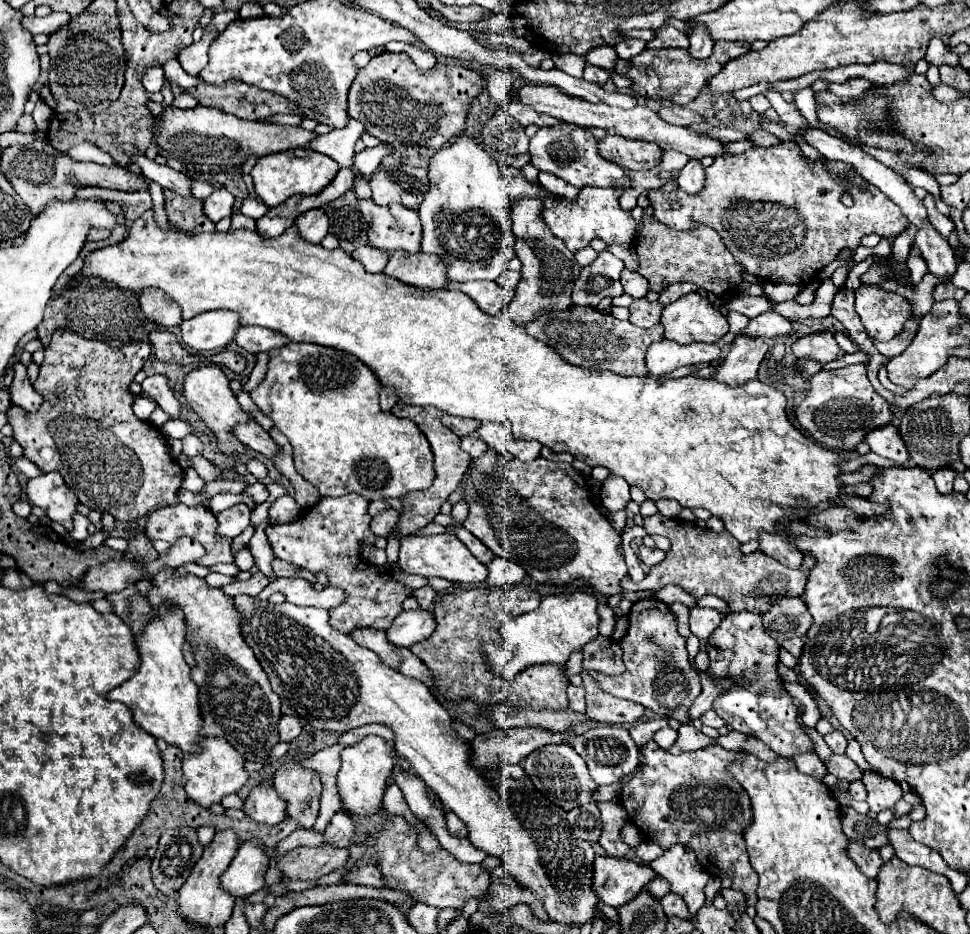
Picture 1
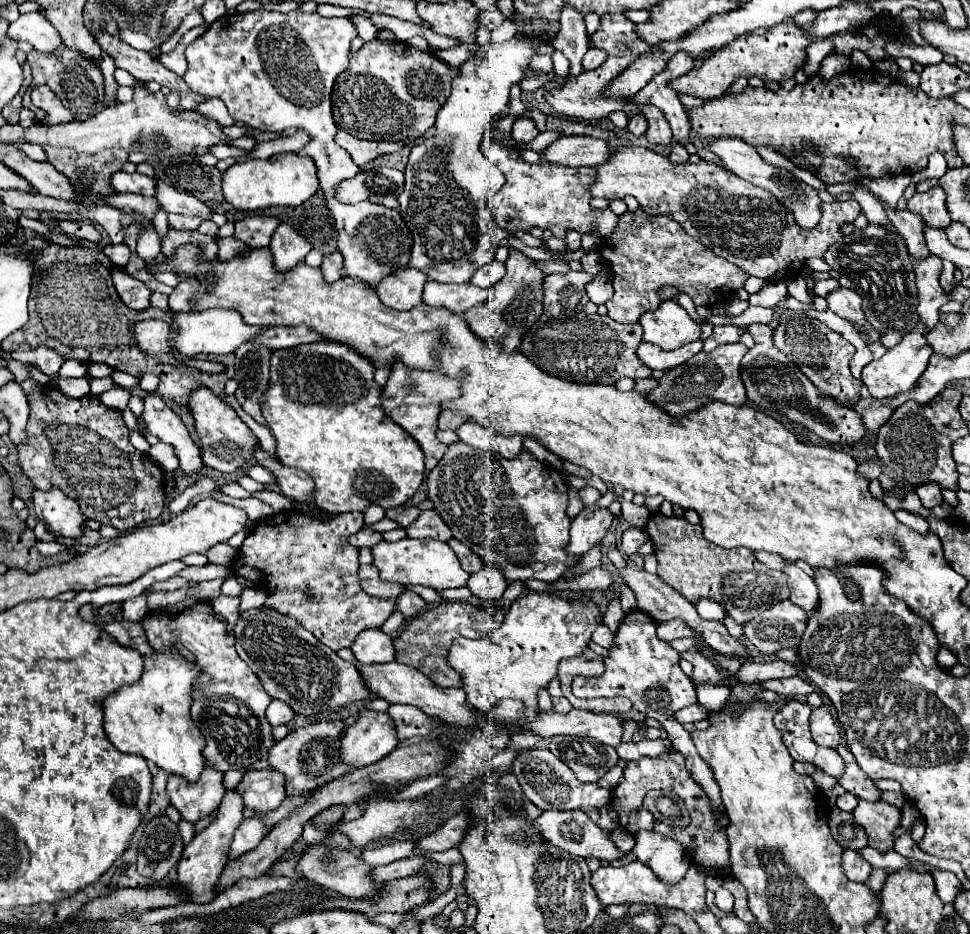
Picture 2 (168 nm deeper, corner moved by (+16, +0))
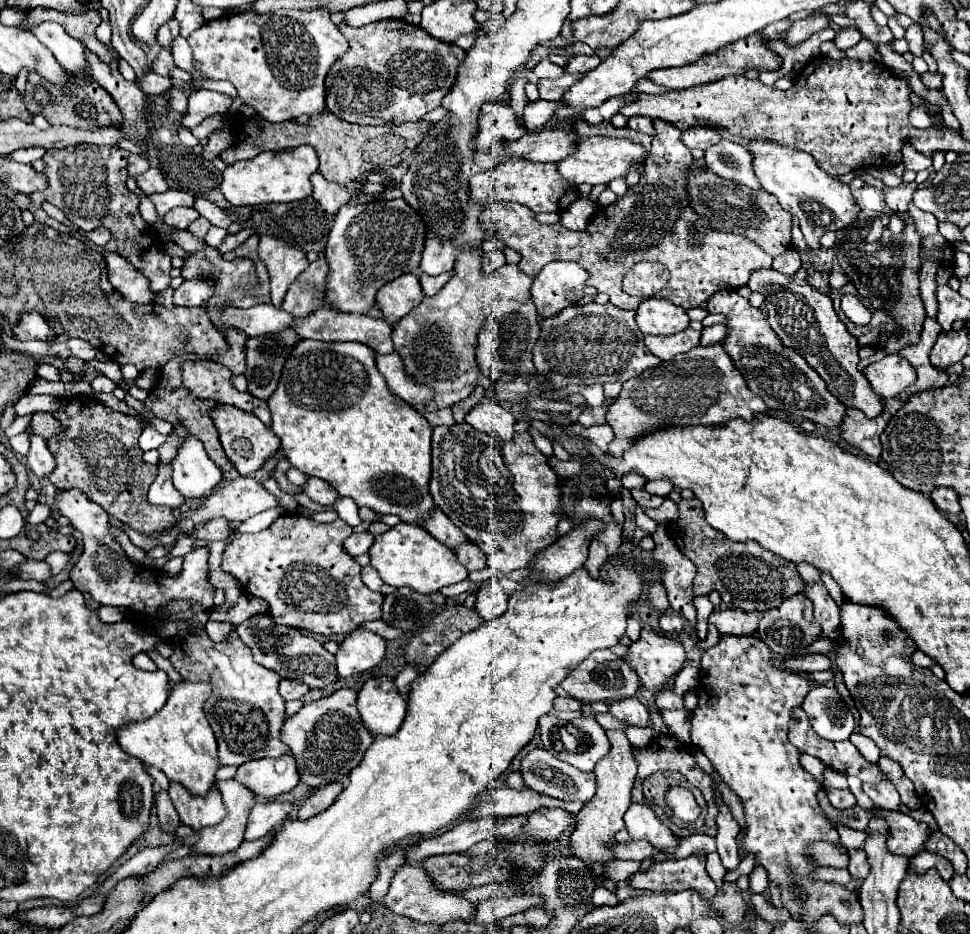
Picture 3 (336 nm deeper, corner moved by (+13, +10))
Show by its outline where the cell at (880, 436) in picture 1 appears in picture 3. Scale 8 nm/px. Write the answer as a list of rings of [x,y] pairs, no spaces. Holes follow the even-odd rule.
[[[719,290],[707,300],[707,310],[727,316],[727,338],[723,340],[723,346],[735,368],[743,374],[747,386],[771,406],[771,410],[783,410],[825,428],[839,428],[843,424],[847,412],[843,402],[827,390],[825,382],[811,370],[801,354],[781,344],[759,308],[753,308],[749,300],[735,290]]]

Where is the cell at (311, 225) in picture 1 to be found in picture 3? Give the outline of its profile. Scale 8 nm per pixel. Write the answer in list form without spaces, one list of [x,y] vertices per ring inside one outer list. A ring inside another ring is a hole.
[[[263,234],[259,240],[259,258],[267,266],[271,276],[271,302],[281,306],[285,292],[293,284],[293,280],[309,266],[303,250],[283,238]]]

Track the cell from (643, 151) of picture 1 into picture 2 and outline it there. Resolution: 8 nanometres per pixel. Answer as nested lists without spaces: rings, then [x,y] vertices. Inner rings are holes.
[[[560,136],[540,152],[542,162],[560,166],[598,166],[610,156],[608,142],[590,136]]]

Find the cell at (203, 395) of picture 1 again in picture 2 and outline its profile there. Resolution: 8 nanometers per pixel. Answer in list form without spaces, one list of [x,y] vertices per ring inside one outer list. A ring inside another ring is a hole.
[[[198,388],[190,394],[188,408],[196,420],[196,430],[200,434],[204,466],[224,474],[232,474],[242,470],[244,464],[252,460],[252,452],[258,448],[258,438],[226,402],[216,398],[208,388]]]

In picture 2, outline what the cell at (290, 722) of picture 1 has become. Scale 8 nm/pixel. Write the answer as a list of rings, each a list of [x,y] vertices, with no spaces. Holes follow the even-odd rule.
[[[272,700],[266,710],[266,718],[270,726],[280,726],[280,724],[288,724],[294,718],[294,712],[282,700]]]

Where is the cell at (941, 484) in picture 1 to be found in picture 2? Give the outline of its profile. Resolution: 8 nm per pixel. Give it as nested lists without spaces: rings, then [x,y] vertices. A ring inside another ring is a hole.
[[[924,484],[924,486],[916,488],[916,494],[920,496],[920,502],[924,508],[934,508],[934,506],[944,502],[938,484]]]

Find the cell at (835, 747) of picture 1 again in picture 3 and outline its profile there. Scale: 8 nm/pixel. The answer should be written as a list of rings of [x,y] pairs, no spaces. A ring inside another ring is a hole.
[[[815,686],[803,700],[801,704],[805,708],[805,712],[809,714],[809,722],[813,726],[813,730],[823,736],[825,740],[849,740],[853,728],[855,728],[855,720],[853,714],[847,710],[845,702],[841,700],[839,692],[835,688],[827,688],[827,686]]]

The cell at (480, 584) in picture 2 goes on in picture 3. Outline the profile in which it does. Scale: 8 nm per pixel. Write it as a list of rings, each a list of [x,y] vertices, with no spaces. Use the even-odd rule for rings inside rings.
[[[493,578],[493,580],[487,580],[481,586],[481,590],[477,594],[475,606],[477,606],[477,612],[485,620],[495,620],[495,618],[499,618],[507,610],[507,600],[509,600],[509,596],[499,586],[499,580]]]

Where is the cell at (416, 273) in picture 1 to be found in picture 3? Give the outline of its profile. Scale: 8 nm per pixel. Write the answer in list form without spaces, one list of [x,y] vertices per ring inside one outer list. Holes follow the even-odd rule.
[[[407,272],[403,276],[395,278],[395,282],[391,280],[391,282],[387,282],[387,286],[381,286],[381,290],[377,294],[377,306],[383,314],[383,318],[391,320],[395,324],[405,314],[409,314],[409,310],[413,306],[417,306],[423,298],[425,298],[425,294],[421,290],[419,276],[413,272]]]

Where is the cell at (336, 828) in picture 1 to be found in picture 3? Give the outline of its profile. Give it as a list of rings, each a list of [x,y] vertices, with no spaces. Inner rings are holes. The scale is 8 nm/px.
[[[333,782],[333,784],[327,784],[327,786],[319,788],[313,796],[309,796],[309,798],[301,804],[301,808],[299,808],[299,818],[301,818],[301,820],[307,820],[307,818],[311,818],[311,816],[321,814],[323,810],[327,810],[327,808],[337,800],[337,796],[341,794],[341,790],[343,790],[343,786],[341,786],[339,782]]]

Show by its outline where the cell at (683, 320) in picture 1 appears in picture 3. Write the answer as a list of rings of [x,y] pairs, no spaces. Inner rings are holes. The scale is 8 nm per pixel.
[[[647,298],[639,304],[635,322],[643,334],[677,334],[689,328],[689,316],[683,308],[665,298]]]

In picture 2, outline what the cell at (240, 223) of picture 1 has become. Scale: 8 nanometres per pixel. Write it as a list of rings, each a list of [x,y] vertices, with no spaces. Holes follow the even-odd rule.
[[[218,238],[218,257],[222,261],[230,260],[242,252],[246,252],[247,246],[240,240],[234,238]]]

